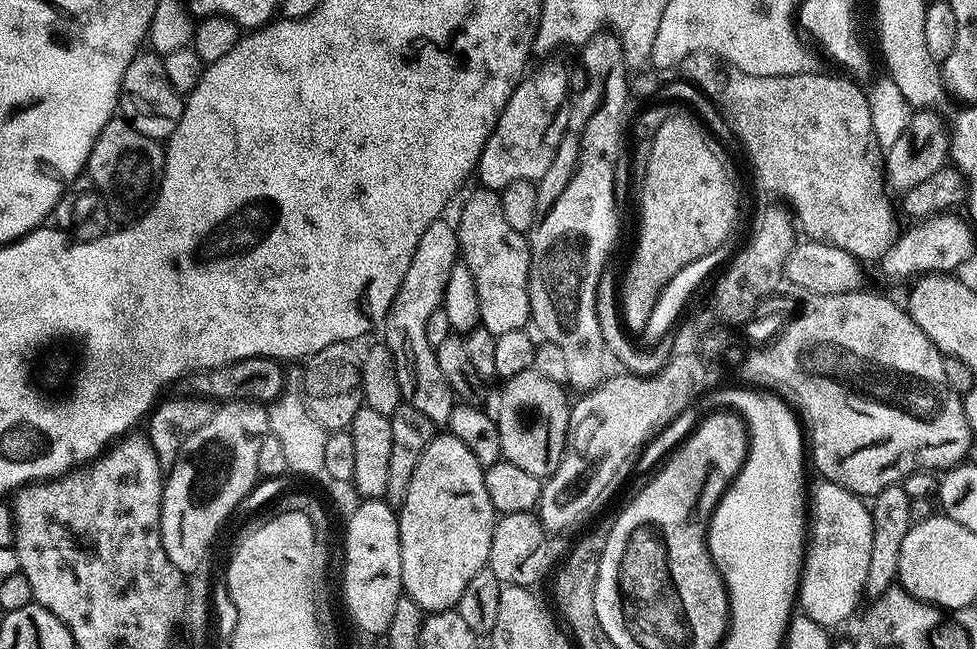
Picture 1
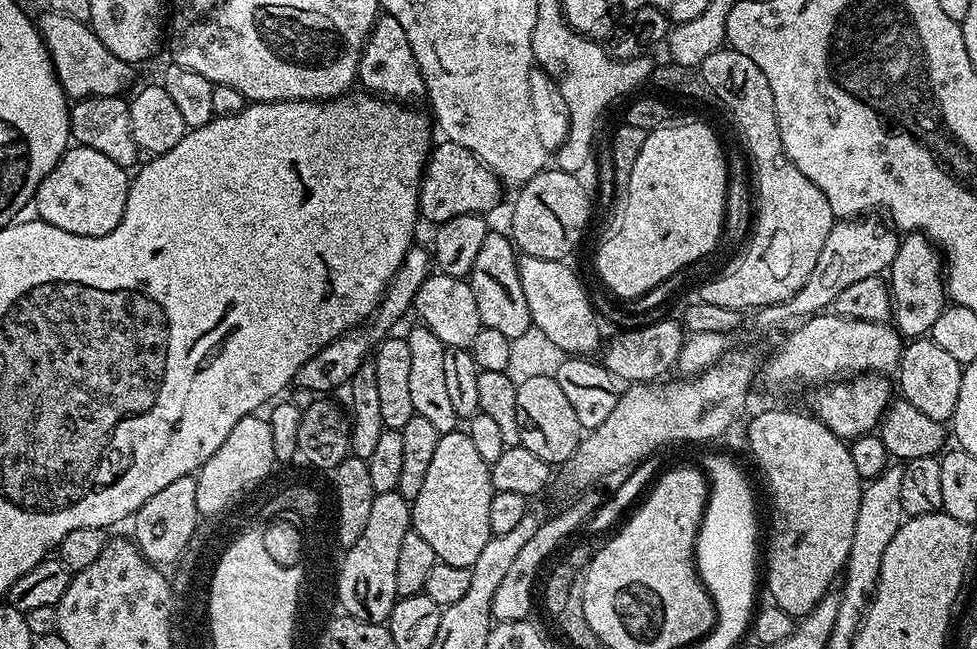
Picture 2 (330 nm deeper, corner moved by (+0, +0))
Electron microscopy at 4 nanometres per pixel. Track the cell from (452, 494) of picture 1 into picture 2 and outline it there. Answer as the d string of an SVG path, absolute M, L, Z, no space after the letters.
M457 430L454 432L446 432L441 435L438 447L434 450L434 459L430 462L430 467L427 470L426 478L422 482L422 491L418 494L418 498L411 501L410 507L412 510L412 527L411 531L422 534L422 538L426 538L426 542L434 549L437 561L441 564L449 564L450 566L462 566L463 568L471 568L474 562L478 562L478 554L482 554L482 549L485 548L486 542L492 539L492 531L490 530L490 502L492 501L492 469L480 457L474 442L470 442L467 431Z

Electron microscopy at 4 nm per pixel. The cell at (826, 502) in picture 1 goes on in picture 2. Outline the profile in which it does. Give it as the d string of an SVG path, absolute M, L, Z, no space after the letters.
M760 412L748 424L748 448L756 459L758 467L764 471L764 480L768 483L768 492L772 495L772 537L768 540L768 592L772 595L771 603L786 610L794 618L804 616L824 596L829 595L832 583L844 571L844 563L850 554L850 542L854 542L854 522L858 522L858 506L862 481L858 470L854 470L854 458L850 458L850 447L841 437L831 430L815 415L803 416L800 412Z

